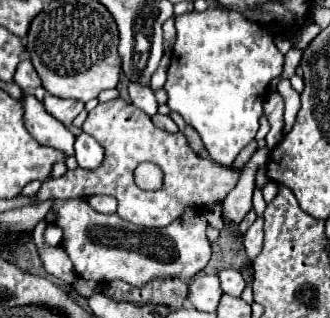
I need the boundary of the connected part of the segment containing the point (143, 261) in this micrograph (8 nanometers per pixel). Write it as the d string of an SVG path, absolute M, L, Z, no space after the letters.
M53 200L51 212L55 212L55 224L63 230L61 248L71 258L77 276L85 280L99 284L123 280L137 288L153 278L181 278L189 282L211 258L211 244L205 234L207 220L199 210L187 210L165 228L141 228L121 220L117 214L99 214L83 200Z

